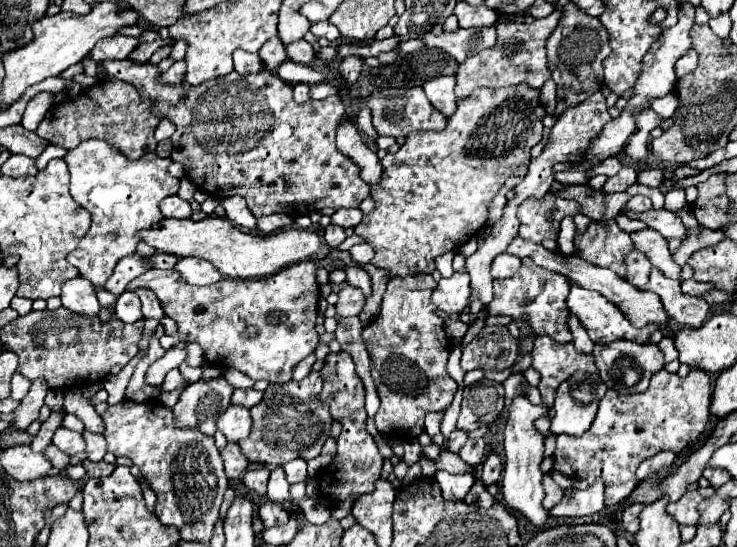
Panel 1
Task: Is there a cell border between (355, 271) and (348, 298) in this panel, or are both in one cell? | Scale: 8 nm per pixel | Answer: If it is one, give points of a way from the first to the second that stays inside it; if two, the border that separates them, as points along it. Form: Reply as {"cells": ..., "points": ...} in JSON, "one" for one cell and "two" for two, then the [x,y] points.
{"cells":"two","points":[[348,284],[352,285],[353,287],[359,288],[366,298]]}

